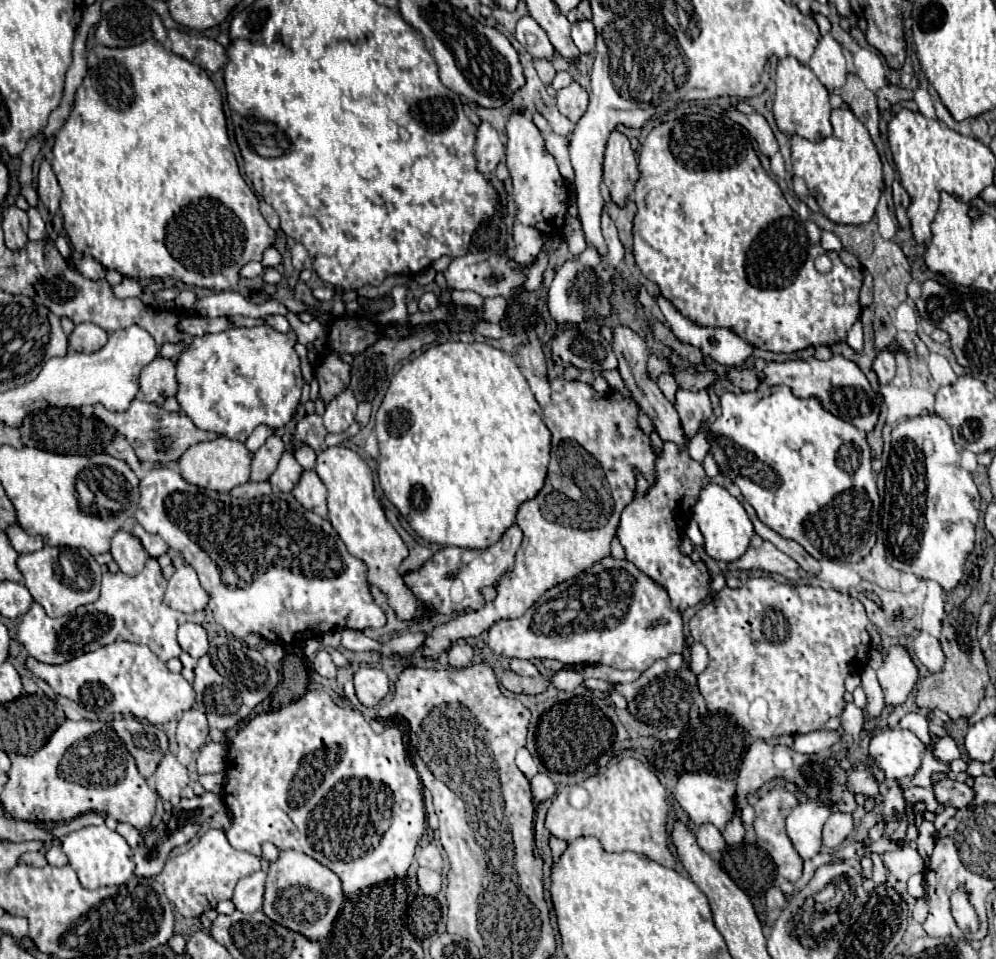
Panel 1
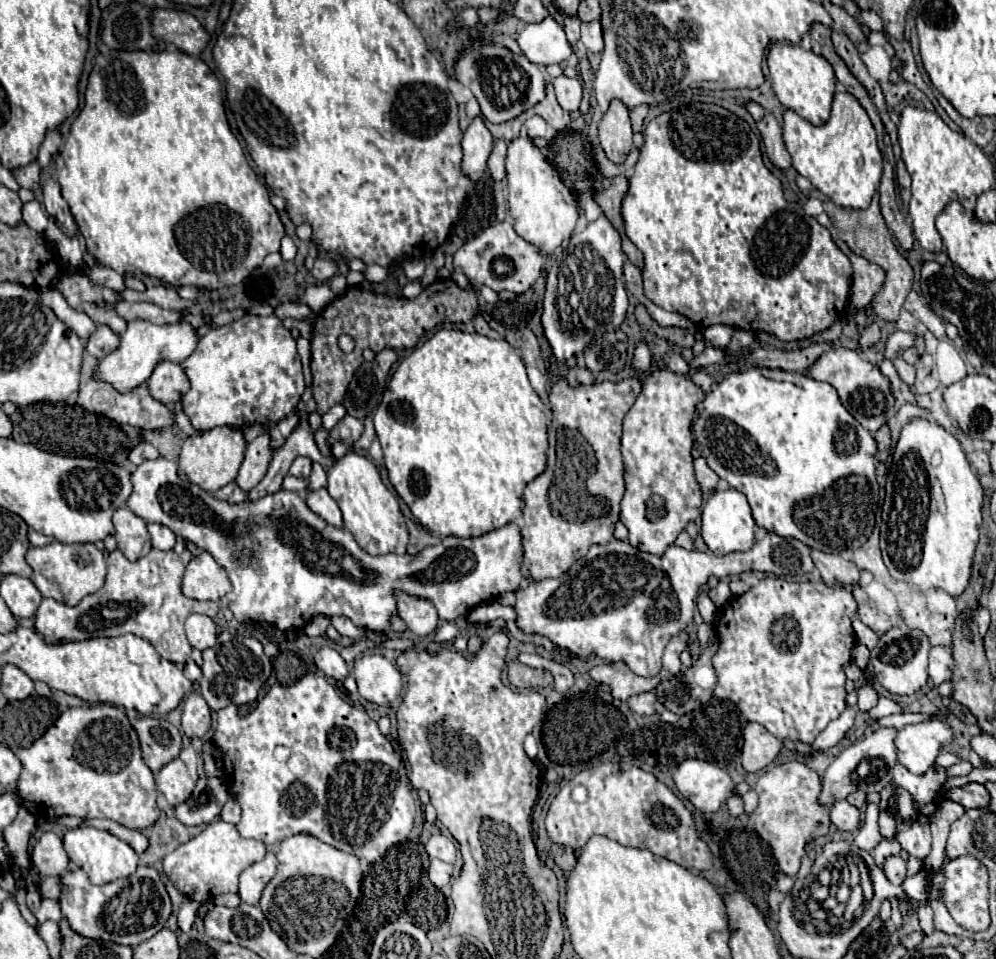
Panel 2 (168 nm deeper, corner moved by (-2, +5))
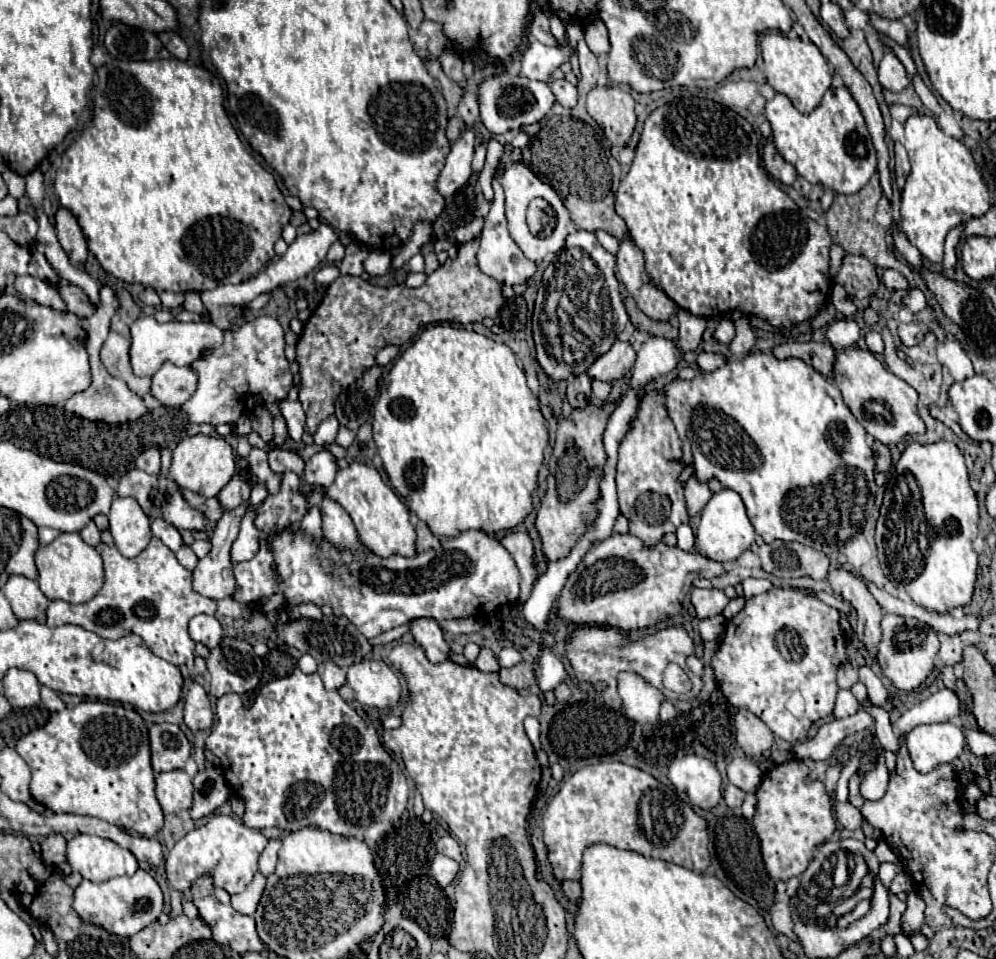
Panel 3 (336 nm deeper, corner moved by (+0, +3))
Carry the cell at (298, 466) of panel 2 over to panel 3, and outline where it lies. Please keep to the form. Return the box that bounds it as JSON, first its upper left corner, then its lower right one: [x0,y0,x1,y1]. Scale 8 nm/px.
[302,450,338,488]

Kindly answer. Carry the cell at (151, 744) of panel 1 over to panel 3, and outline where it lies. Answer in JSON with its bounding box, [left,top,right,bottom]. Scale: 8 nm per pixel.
[148,724,190,772]

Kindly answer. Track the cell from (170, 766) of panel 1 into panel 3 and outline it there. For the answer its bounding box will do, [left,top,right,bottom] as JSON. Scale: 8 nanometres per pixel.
[156,770,193,820]

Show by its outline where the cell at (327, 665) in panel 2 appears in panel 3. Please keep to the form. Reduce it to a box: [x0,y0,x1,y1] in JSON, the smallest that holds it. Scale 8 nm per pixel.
[318,662,346,690]

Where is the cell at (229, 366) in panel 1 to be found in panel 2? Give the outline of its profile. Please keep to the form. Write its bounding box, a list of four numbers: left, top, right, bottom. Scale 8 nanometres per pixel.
[180,316,304,430]

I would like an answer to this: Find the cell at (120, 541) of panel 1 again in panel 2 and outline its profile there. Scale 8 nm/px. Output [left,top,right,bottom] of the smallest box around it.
[114,508,152,562]

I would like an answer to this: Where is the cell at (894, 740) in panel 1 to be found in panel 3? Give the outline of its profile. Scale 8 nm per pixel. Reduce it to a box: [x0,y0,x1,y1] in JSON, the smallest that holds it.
[906,722,966,772]

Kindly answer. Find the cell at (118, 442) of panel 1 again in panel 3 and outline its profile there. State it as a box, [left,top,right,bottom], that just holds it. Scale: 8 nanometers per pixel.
[136,448,160,474]

